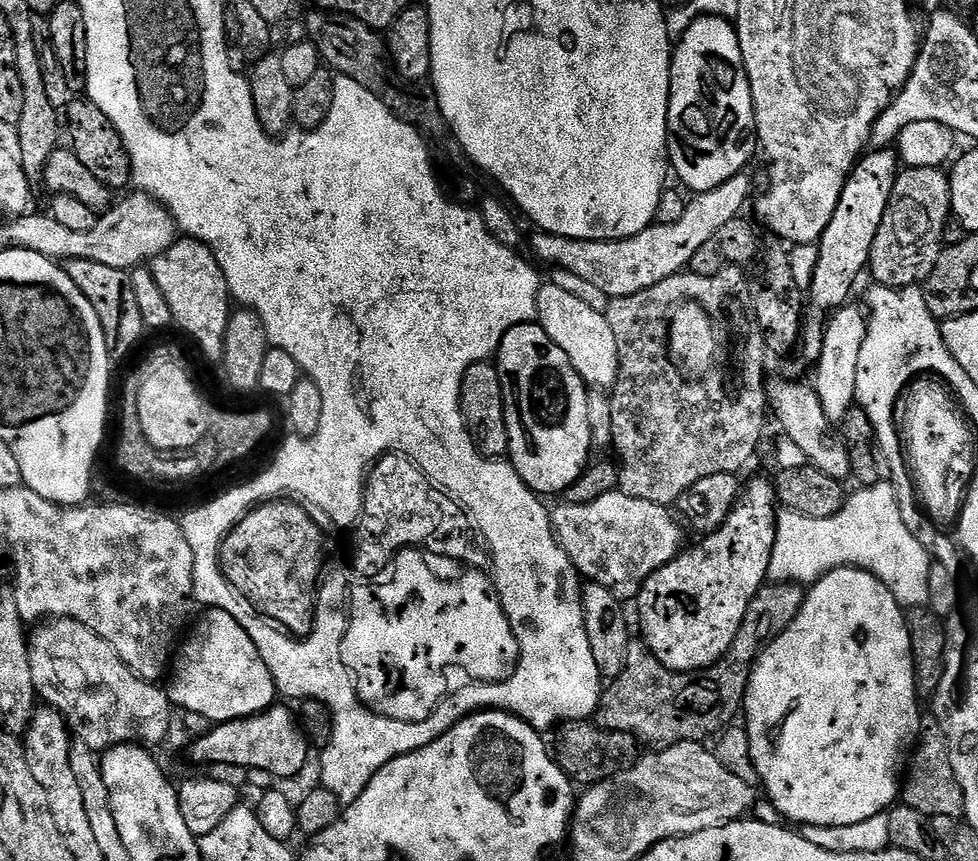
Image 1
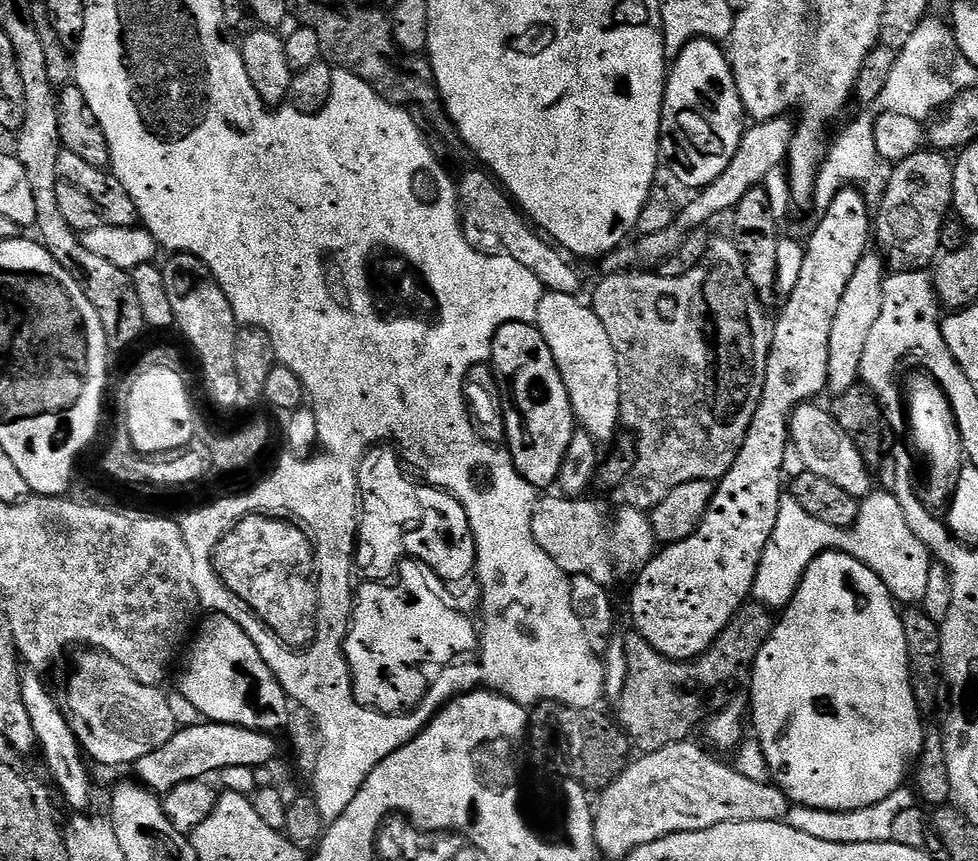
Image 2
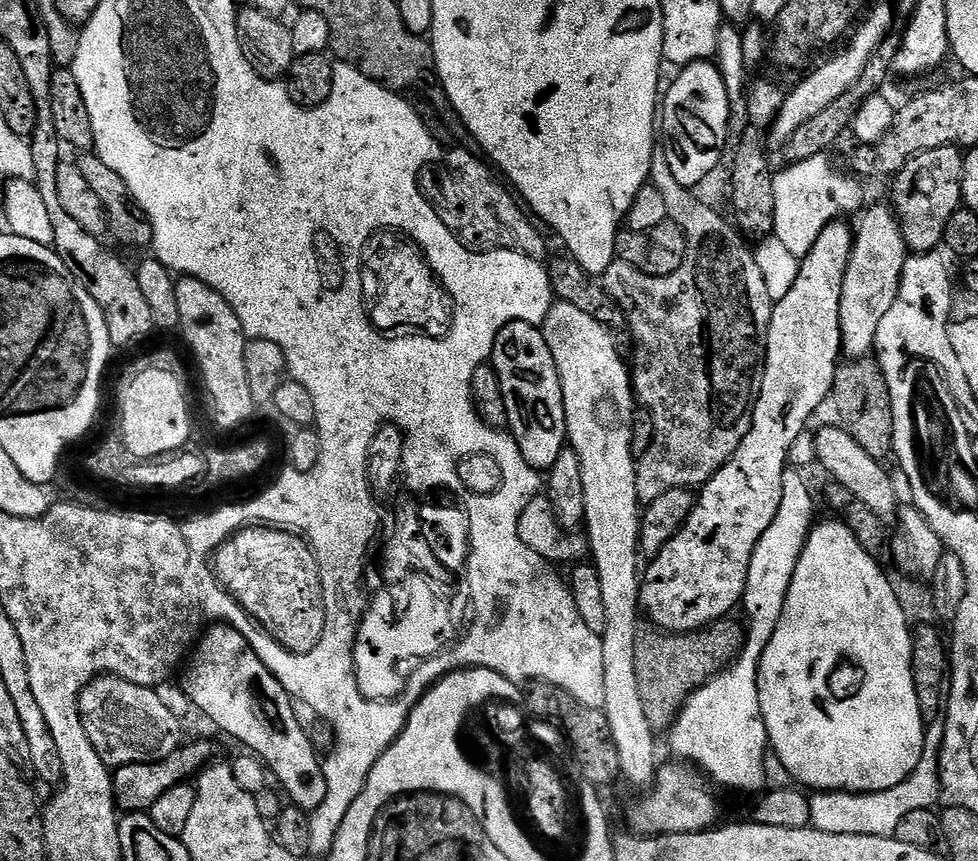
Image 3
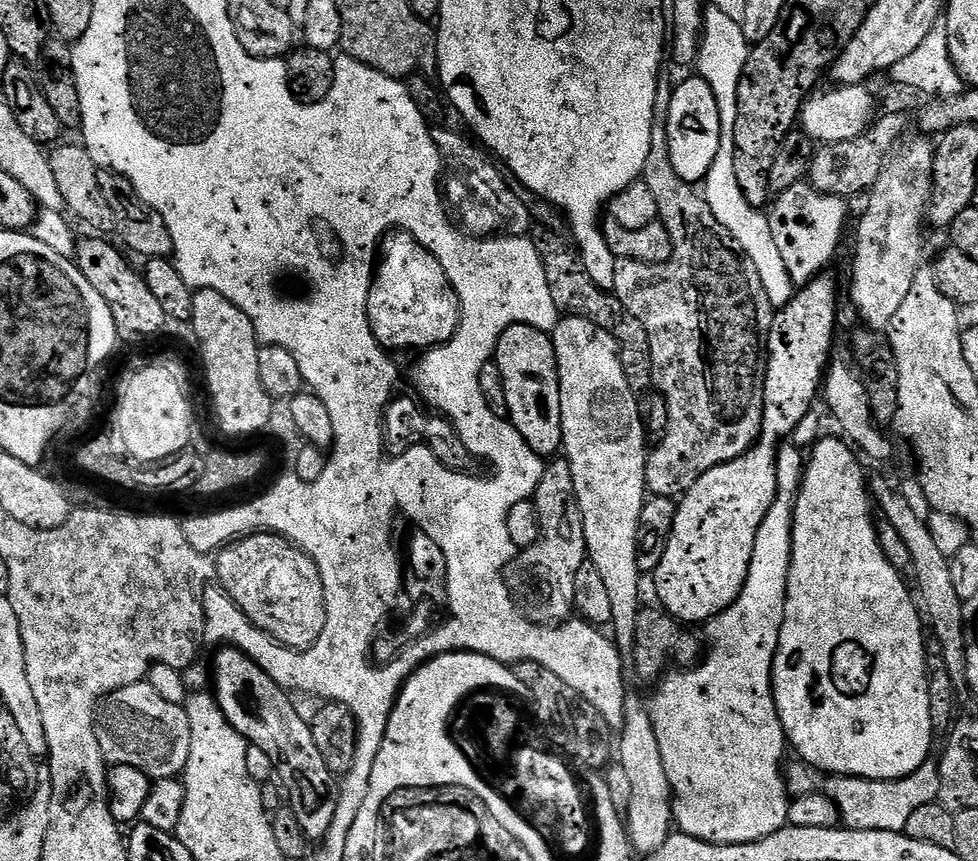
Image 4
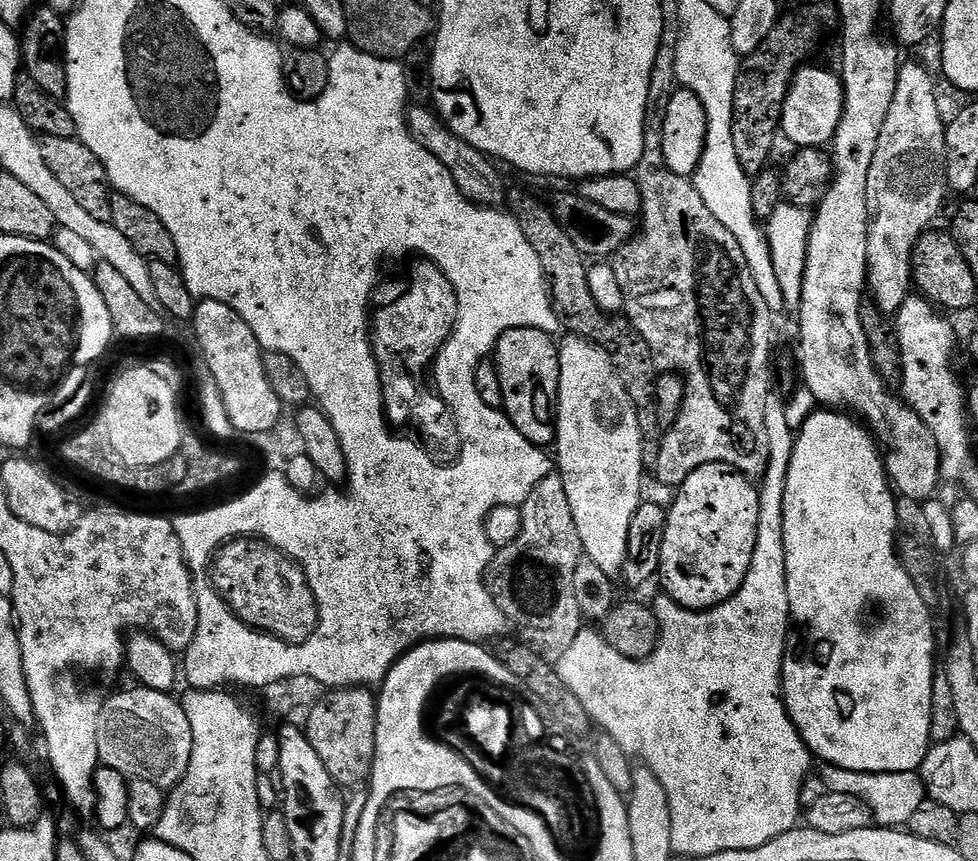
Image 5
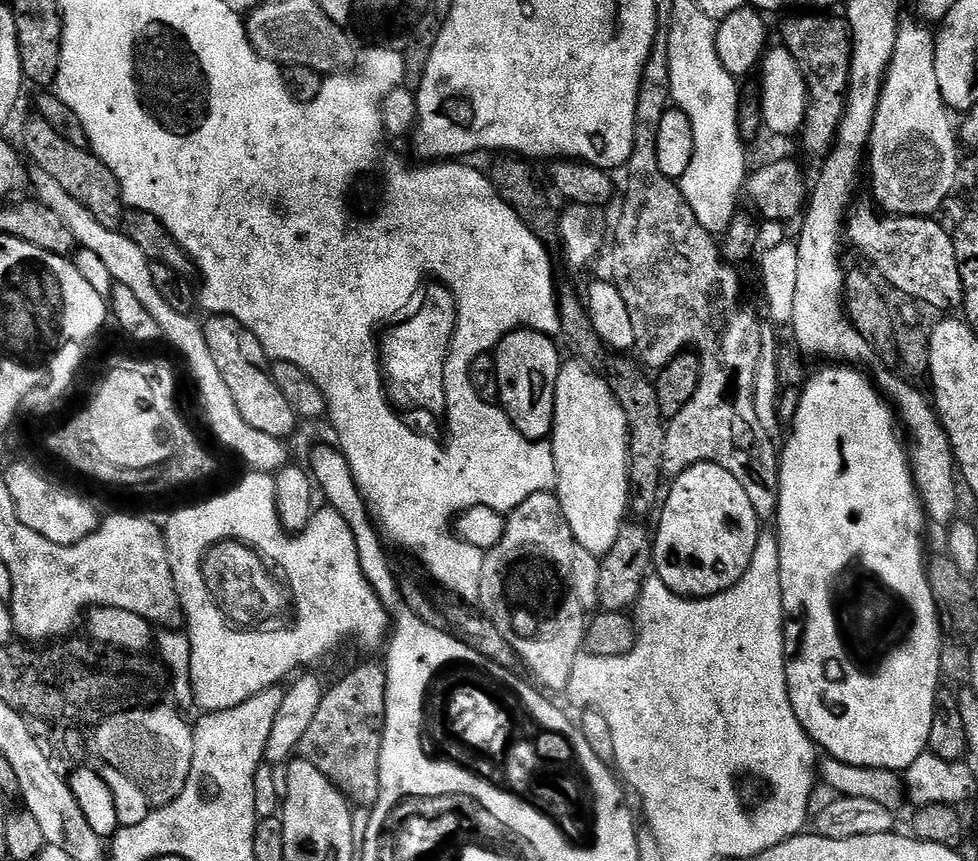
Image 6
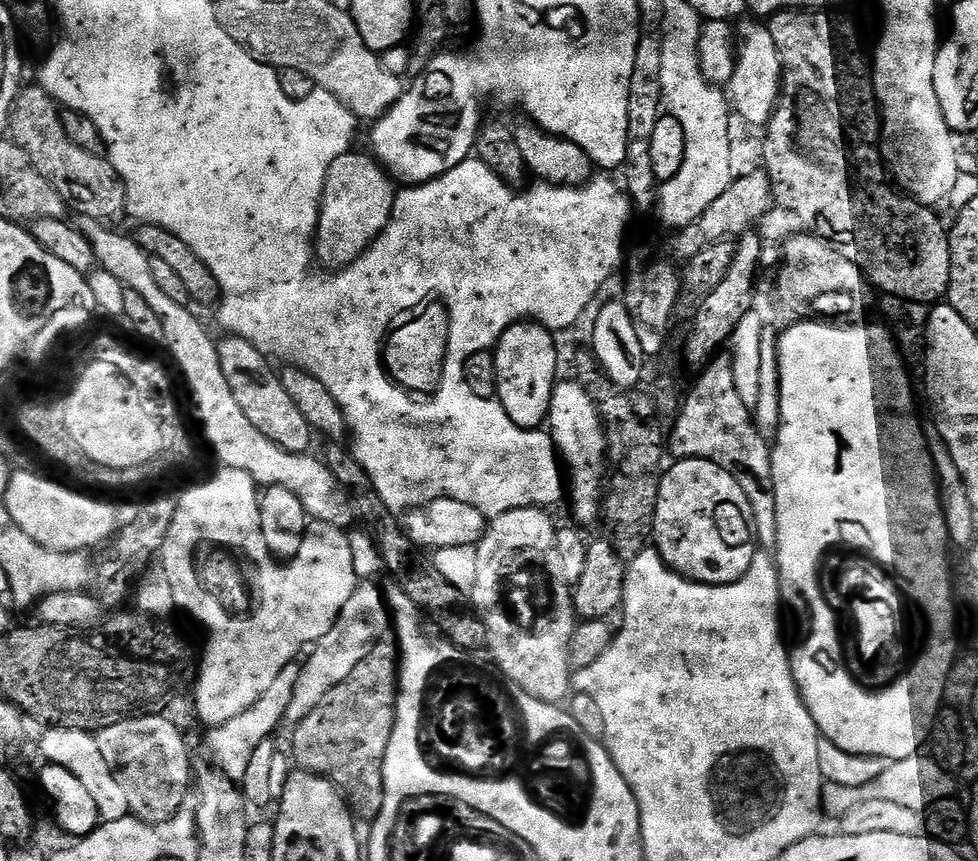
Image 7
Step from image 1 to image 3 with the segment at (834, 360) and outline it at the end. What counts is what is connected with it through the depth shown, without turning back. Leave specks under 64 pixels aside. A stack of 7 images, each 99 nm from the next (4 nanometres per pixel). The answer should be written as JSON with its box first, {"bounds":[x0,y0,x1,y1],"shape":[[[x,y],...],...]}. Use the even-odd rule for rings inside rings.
{"bounds":[840,203,910,357],"shape":[[[887,203],[865,207],[859,213],[860,221],[854,224],[854,239],[850,262],[846,266],[846,278],[842,282],[842,306],[840,307],[840,343],[845,357],[867,357],[875,349],[878,322],[886,318],[886,310],[894,306],[900,289],[904,264],[908,261],[910,249],[900,229],[900,220]]]}

